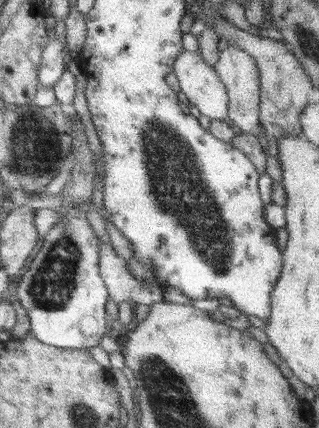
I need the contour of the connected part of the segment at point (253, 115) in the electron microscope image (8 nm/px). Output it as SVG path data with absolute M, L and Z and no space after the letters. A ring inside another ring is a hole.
M235 44L228 45L223 51L222 58L216 66L217 71L221 74L222 81L228 86L229 96L231 97L230 119L242 129L243 133L255 134L261 124L261 69L249 52Z

